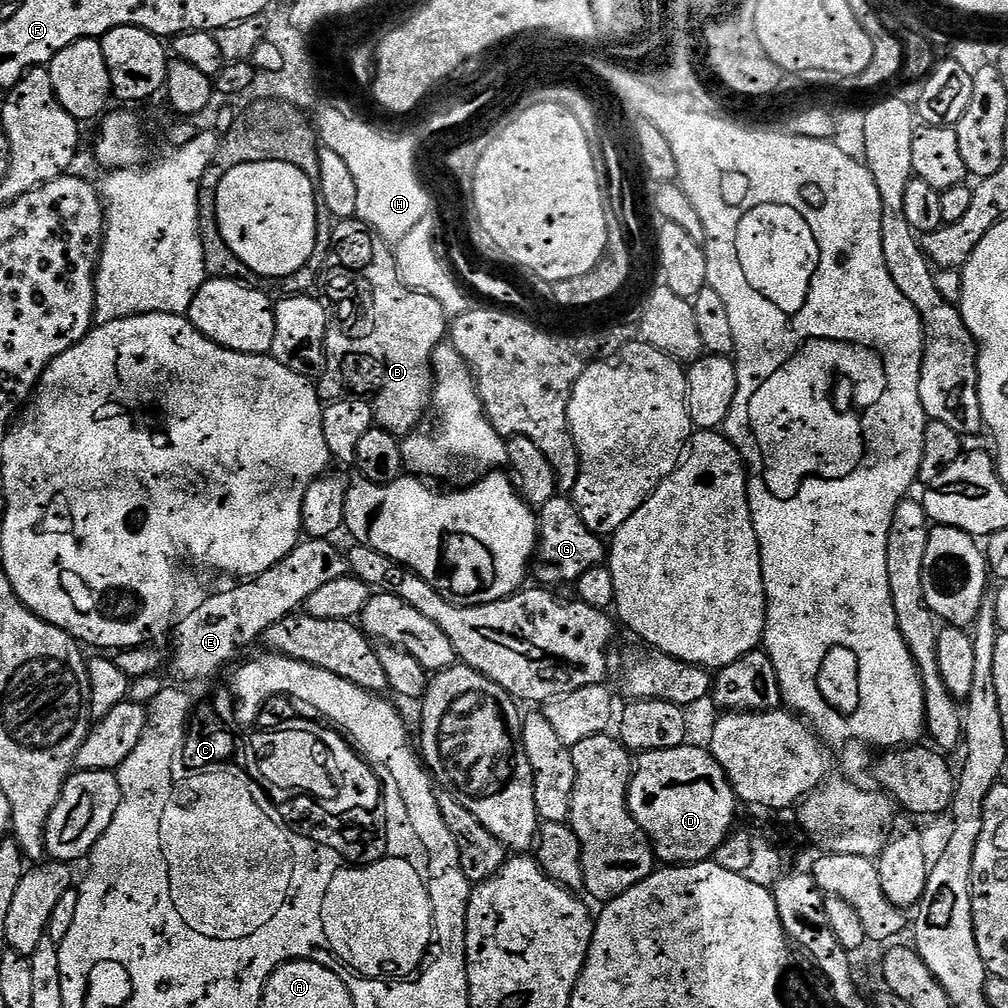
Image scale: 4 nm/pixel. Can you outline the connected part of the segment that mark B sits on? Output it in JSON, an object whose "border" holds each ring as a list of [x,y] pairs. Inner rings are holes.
{"border":[[[350,219],[335,225],[333,230],[331,259],[337,260],[344,269],[336,284],[336,293],[331,303],[334,311],[328,322],[326,334],[326,362],[324,373],[318,378],[318,391],[325,401],[343,400],[345,396],[367,398],[372,405],[372,415],[379,427],[403,438],[421,427],[424,411],[429,411],[432,402],[434,374],[428,362],[436,347],[445,343],[450,332],[450,316],[438,298],[430,298],[425,292],[407,288],[396,269],[393,249],[381,240],[367,224]]]}

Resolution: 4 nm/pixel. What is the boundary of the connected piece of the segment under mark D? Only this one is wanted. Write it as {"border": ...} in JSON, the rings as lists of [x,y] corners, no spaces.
{"border":[[[685,742],[676,748],[641,752],[635,757],[632,781],[628,787],[628,809],[652,841],[657,861],[665,865],[697,864],[699,860],[713,859],[715,852],[733,831],[736,804],[738,797],[728,776],[707,747],[695,748],[692,742]]]}

